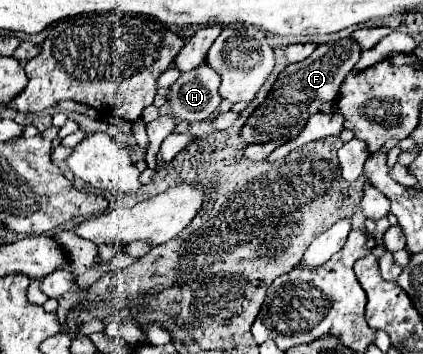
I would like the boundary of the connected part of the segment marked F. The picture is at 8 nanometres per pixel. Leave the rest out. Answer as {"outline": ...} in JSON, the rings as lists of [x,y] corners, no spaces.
{"outline":[[[346,37],[346,39],[336,41],[334,45],[320,45],[308,59],[288,65],[278,75],[274,87],[270,89],[270,93],[266,95],[262,105],[256,107],[252,111],[252,115],[248,117],[248,121],[240,133],[242,139],[248,145],[254,145],[254,143],[276,141],[282,137],[290,137],[290,139],[298,137],[302,133],[302,129],[306,127],[308,117],[318,113],[322,109],[322,105],[332,103],[336,99],[340,83],[344,81],[348,71],[354,69],[354,65],[360,59],[360,53],[362,53],[362,49],[356,43],[352,43],[352,39]]]}

